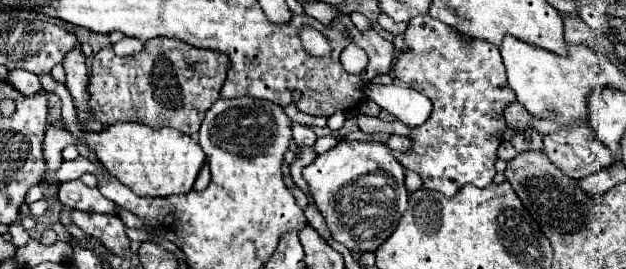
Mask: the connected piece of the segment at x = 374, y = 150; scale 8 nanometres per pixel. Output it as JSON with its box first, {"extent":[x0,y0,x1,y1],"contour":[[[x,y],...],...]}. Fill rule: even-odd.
{"extent":[302,140,408,252],"contour":[[[340,140],[332,150],[320,154],[310,166],[302,172],[310,196],[318,210],[324,214],[328,230],[332,238],[346,248],[356,248],[358,252],[374,252],[390,234],[394,232],[396,224],[400,222],[402,214],[408,208],[408,192],[404,188],[404,168],[390,156],[390,148],[380,142],[348,142]]]}

